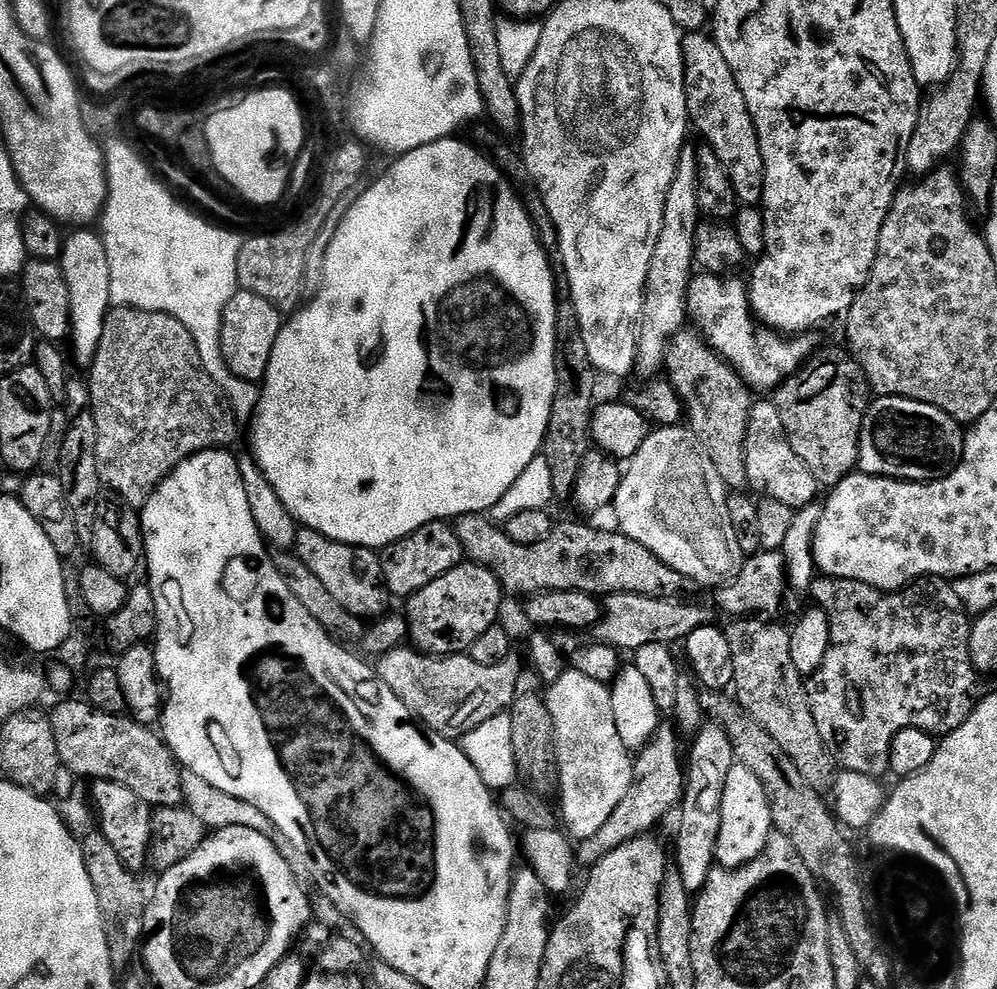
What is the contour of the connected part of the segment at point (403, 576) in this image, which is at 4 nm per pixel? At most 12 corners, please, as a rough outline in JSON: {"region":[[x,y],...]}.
{"region":[[447,520],[379,549],[382,578],[407,598],[465,563]]}

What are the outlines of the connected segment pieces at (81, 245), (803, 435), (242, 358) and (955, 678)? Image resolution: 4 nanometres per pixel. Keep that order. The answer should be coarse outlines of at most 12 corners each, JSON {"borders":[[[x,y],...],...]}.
{"borders":[[[73,229],[58,261],[70,294],[70,345],[96,356],[110,311],[99,233]],[[843,347],[817,351],[774,392],[817,485],[860,458],[870,389]],[[238,290],[222,314],[220,357],[239,380],[266,374],[281,312]],[[813,579],[806,691],[836,768],[974,707],[970,620],[932,582]]]}

